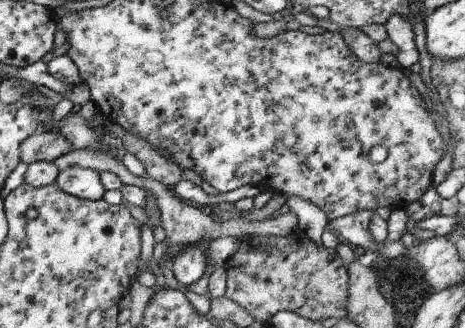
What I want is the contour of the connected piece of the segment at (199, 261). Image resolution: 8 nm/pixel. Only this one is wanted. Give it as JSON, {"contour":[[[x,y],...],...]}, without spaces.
{"contour":[[[195,244],[183,246],[183,249],[170,259],[169,268],[171,269],[177,283],[181,285],[191,285],[203,275],[205,271],[205,260]]]}

